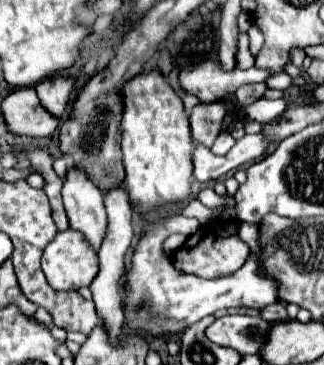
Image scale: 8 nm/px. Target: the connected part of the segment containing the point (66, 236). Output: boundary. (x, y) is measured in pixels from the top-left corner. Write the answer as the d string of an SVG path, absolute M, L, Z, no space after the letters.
M65 230L59 232L45 248L43 252L43 272L51 288L55 290L79 290L83 286L89 286L93 278L97 276L97 252L89 246L89 240L77 232L77 230Z

